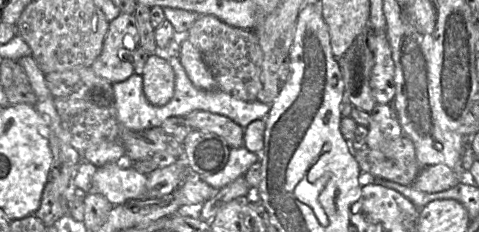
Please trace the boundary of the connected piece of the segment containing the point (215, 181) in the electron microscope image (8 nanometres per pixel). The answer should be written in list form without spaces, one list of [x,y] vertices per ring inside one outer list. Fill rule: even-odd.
[[[244,146],[231,148],[225,166],[212,174],[196,175],[215,189],[220,189],[238,177],[243,176],[248,168],[258,160],[258,153],[249,151]]]

